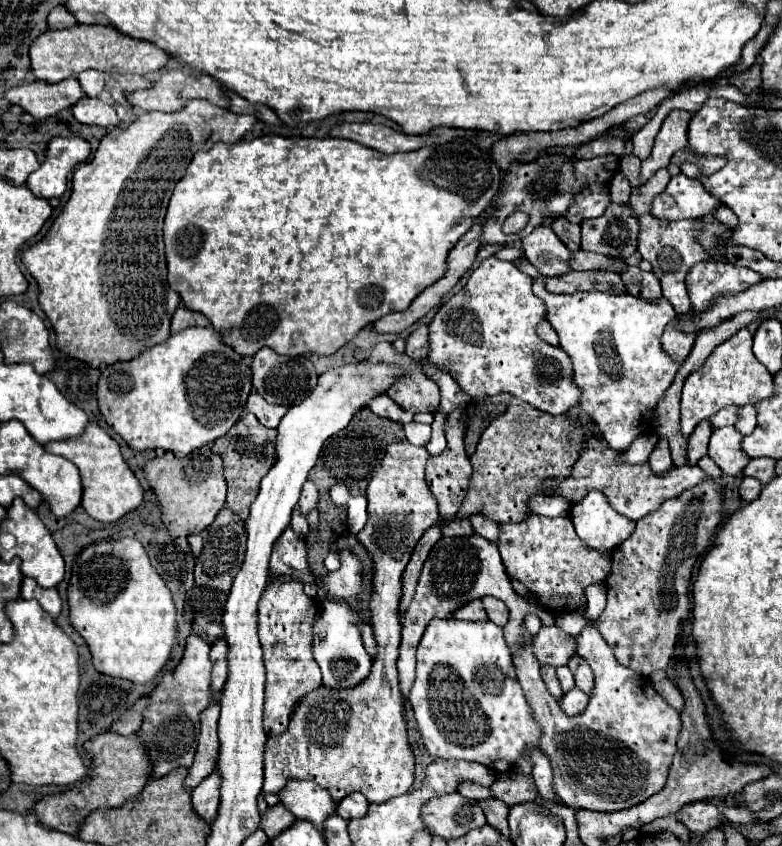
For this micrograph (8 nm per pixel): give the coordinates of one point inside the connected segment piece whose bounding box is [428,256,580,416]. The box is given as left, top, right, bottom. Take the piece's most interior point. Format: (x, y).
(485, 336)

